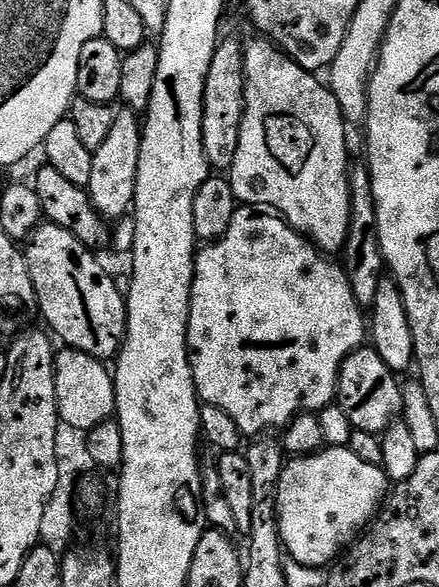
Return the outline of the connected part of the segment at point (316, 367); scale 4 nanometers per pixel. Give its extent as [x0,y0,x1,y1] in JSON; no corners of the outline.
[186,206,368,438]

